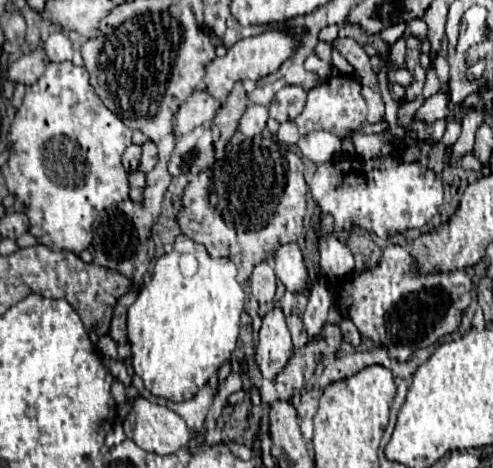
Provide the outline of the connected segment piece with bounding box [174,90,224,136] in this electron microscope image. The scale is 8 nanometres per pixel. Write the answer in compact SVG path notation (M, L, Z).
M206 90L194 92L176 112L176 126L174 126L176 136L188 134L196 126L212 124L222 104L224 104L222 98L212 98L212 94L208 94Z

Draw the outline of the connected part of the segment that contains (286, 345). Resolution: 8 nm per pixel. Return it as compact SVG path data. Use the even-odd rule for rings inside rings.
M280 308L270 310L262 318L260 342L256 348L256 364L266 380L276 380L292 356L292 338Z

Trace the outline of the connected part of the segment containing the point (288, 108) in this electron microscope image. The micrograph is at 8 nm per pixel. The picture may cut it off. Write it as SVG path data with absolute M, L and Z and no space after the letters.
M284 86L270 104L270 118L280 124L296 120L306 102L306 90L302 86Z

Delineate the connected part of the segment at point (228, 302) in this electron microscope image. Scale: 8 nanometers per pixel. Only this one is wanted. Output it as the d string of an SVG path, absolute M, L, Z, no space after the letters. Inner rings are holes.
M178 236L172 250L156 260L150 284L128 308L134 372L154 396L172 402L194 398L236 350L242 310L244 290L236 280L236 266L228 258L212 258L202 244ZM182 256L194 258L196 270L182 270Z

